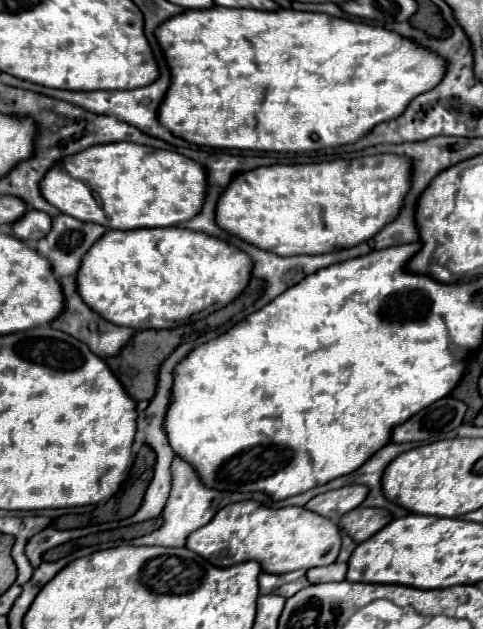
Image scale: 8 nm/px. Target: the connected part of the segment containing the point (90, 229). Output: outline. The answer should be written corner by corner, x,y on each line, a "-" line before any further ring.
59,215
53,219
51,233
37,241
35,249
53,263
57,277
75,277
83,255
105,231
103,225

